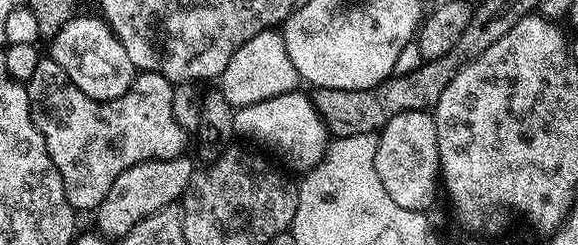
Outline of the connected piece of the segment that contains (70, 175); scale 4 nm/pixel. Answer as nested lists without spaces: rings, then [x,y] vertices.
[[[40,59],[33,75],[25,84],[31,121],[45,139],[45,147],[61,175],[65,195],[76,211],[98,209],[101,199],[109,195],[109,187],[113,187],[113,182],[117,180],[117,175],[121,175],[121,171],[129,171],[129,167],[137,163],[184,156],[186,149],[183,148],[189,141],[189,134],[179,126],[177,119],[173,119],[175,85],[157,73],[140,72],[129,91],[112,101],[98,101],[85,95],[85,91],[72,85],[65,71],[61,71],[61,67],[50,59]]]

